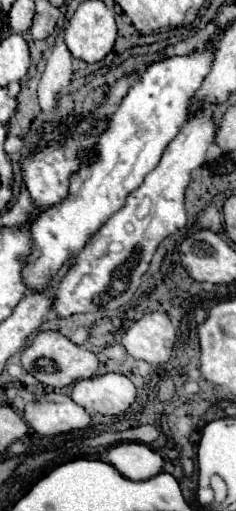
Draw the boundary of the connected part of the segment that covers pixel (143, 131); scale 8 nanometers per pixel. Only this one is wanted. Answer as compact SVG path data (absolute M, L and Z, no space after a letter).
M216 38L208 50L200 50L200 54L184 54L154 62L138 74L98 142L98 160L74 174L68 198L42 212L32 224L34 248L24 268L24 282L30 290L44 290L48 280L54 278L72 256L80 254L100 226L124 206L124 198L128 198L128 194L158 166L168 142L176 138L188 120L192 94L196 94L200 82L204 82L212 68L218 42L220 38Z

